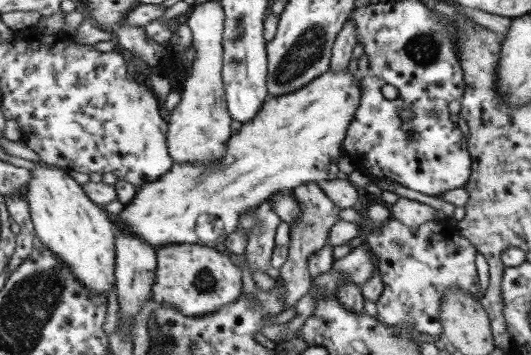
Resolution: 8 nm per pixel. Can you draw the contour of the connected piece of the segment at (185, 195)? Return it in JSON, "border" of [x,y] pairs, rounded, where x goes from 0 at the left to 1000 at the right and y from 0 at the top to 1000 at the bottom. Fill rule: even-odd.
{"border":[[[661,197],[650,200],[616,200],[610,211],[605,211],[601,223],[589,225],[578,245],[567,248],[565,256],[550,259],[548,265],[537,265],[533,270],[505,270],[503,287],[497,301],[488,313],[482,332],[473,338],[465,349],[456,349],[456,358],[441,372],[437,389],[431,394],[429,428],[424,434],[424,445],[416,451],[412,462],[337,462],[331,456],[326,462],[326,473],[303,496],[303,504],[292,513],[269,521],[258,538],[258,549],[245,575],[239,575],[235,586],[224,600],[224,608],[215,617],[218,631],[232,631],[239,642],[239,654],[250,654],[254,665],[269,665],[269,676],[288,693],[292,704],[318,693],[322,687],[379,687],[379,670],[371,665],[371,625],[382,603],[397,603],[397,608],[409,608],[416,620],[427,625],[424,637],[424,654],[405,676],[405,687],[394,687],[394,693],[409,693],[412,682],[424,682],[427,665],[437,662],[446,648],[446,634],[454,631],[454,600],[469,594],[473,583],[486,583],[503,561],[512,558],[522,546],[522,538],[537,538],[540,532],[556,532],[571,518],[605,513],[610,507],[627,507],[646,499],[646,487],[640,482],[640,445],[650,439],[646,434],[648,394],[653,389],[653,372],[670,335],[672,310],[676,310],[676,293],[680,287],[680,270],[684,270],[685,239],[680,237],[680,225],[672,223],[669,208],[661,208]]]}

